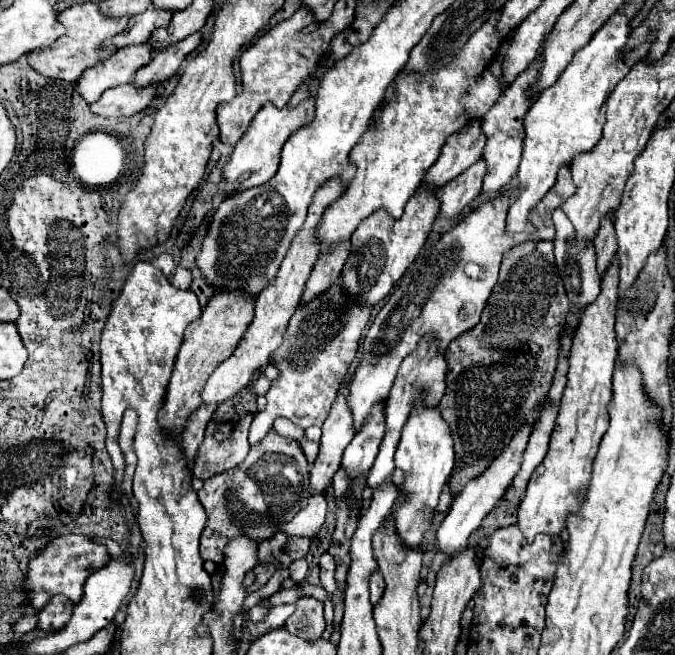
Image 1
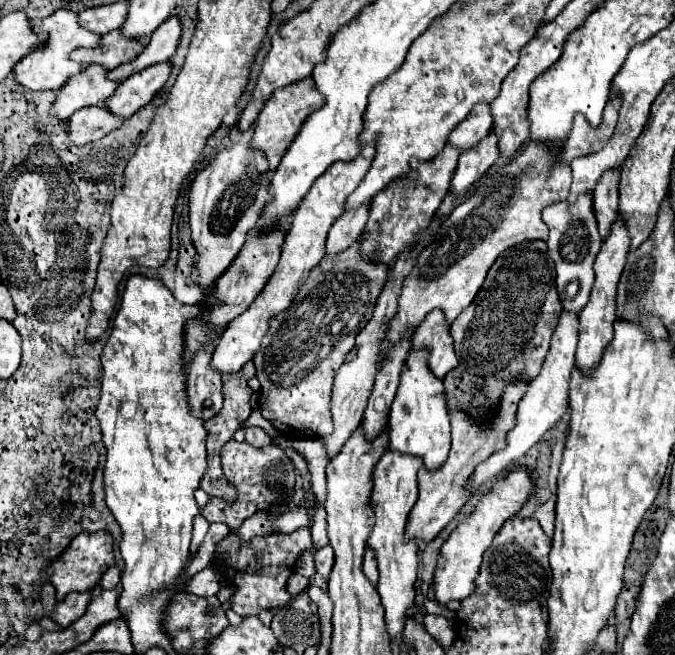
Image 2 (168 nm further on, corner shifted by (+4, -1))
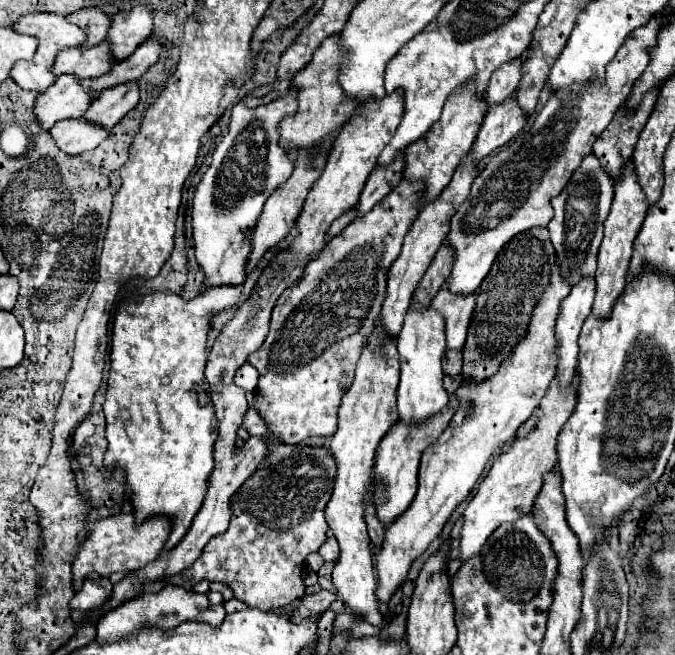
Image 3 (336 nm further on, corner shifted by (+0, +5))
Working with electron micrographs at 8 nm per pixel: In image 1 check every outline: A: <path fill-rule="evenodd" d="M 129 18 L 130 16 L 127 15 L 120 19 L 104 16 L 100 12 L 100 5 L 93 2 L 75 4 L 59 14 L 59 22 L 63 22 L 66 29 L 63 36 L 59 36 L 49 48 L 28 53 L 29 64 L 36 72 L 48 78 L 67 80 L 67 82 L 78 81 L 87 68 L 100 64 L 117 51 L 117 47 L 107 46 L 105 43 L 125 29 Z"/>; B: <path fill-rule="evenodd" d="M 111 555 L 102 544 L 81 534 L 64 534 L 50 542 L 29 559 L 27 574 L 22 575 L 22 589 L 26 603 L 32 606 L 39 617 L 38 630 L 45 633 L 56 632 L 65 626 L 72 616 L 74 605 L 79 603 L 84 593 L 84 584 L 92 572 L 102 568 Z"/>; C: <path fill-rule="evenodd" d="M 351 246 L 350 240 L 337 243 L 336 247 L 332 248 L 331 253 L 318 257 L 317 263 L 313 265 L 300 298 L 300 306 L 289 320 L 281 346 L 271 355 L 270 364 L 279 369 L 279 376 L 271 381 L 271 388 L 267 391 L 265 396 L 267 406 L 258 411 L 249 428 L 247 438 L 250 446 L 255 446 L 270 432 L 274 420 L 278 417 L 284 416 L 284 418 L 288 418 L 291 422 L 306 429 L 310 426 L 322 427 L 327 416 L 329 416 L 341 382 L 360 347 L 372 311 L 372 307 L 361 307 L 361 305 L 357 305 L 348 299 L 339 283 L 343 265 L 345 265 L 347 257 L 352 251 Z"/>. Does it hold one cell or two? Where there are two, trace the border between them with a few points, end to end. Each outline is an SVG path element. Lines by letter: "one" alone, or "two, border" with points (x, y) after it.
A: one
B: two, border (73, 605), (64, 595), (55, 594), (37, 612)
C: two, border (338, 283), (330, 285), (319, 295), (300, 306)

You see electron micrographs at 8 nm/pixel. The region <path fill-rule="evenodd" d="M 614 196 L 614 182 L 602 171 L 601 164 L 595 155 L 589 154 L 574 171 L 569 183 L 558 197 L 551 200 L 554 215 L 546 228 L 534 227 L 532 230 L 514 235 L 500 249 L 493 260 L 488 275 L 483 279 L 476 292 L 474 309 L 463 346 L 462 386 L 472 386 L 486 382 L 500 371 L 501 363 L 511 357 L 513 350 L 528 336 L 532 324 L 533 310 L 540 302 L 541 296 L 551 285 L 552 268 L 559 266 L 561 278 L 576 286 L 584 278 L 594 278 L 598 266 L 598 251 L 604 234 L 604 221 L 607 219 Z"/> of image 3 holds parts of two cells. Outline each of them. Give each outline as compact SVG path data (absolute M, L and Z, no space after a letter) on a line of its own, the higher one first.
M589 154L574 171L564 191L551 200L554 215L546 228L557 254L561 278L570 286L576 286L581 279L596 276L604 221L609 215L613 196L614 182L602 171L597 157Z
M544 227L514 235L500 249L488 275L476 292L474 309L463 346L462 386L486 382L500 371L501 363L511 357L513 350L528 336L533 310L551 285L552 268L557 254Z

